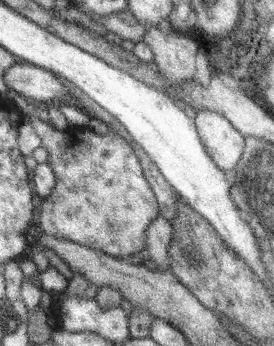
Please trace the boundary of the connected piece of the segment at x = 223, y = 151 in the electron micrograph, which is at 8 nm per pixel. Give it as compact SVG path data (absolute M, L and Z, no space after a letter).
M198 111L193 121L216 166L220 170L236 168L245 149L244 136L224 116L213 111Z

